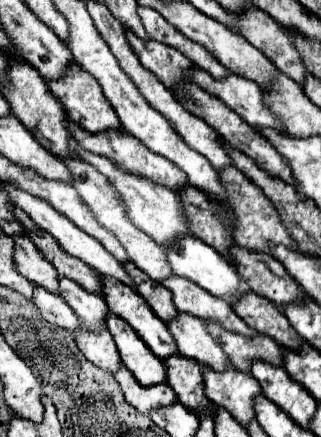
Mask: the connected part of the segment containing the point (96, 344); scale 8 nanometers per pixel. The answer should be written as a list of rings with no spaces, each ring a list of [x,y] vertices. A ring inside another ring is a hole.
[[[80,332],[80,336],[76,336],[76,344],[80,352],[98,368],[110,374],[118,374],[118,370],[122,368],[122,358],[110,332],[100,332],[100,336],[92,332]]]

